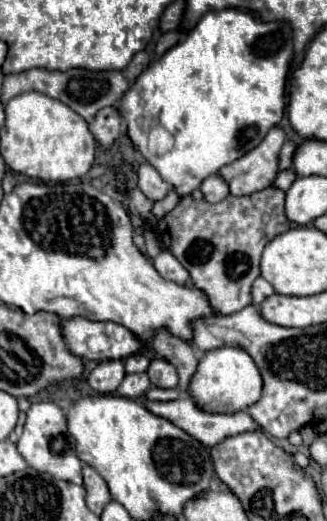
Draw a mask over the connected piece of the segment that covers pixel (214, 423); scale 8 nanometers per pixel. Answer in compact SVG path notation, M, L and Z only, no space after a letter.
M182 396L174 402L146 402L146 406L148 406L150 412L170 420L172 424L176 424L178 428L182 428L184 432L188 432L190 436L194 436L200 444L204 444L208 448L212 448L214 444L220 444L222 440L226 440L230 436L250 432L250 430L260 430L258 424L254 424L254 418L246 410L240 410L240 412L234 412L234 414L210 414L210 412L204 412L204 410L196 408L196 404L188 396Z

